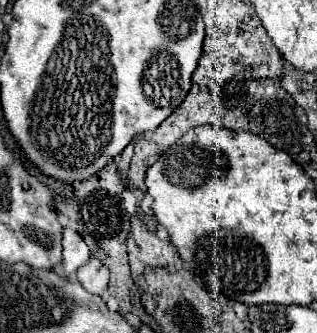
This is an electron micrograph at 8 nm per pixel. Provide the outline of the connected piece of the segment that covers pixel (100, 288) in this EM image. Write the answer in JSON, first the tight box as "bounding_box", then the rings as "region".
{"bounding_box":[78,256,110,294],"region":[[[90,256],[88,264],[78,268],[78,280],[92,294],[102,294],[108,286],[108,278],[110,278],[108,268],[96,256]]]}

